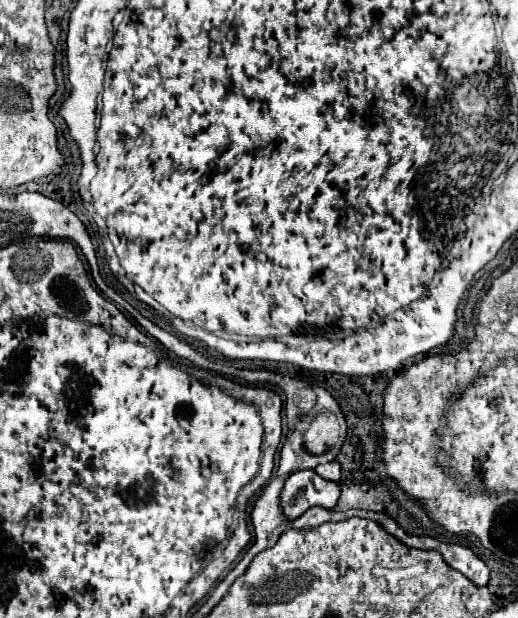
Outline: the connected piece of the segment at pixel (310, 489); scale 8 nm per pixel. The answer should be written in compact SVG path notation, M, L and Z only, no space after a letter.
M312 469L292 473L282 489L280 505L288 521L300 517L312 505L324 505L332 509L340 497L340 487L336 481L322 479Z

